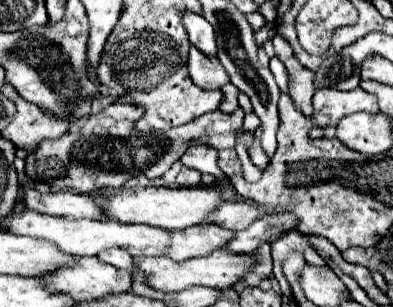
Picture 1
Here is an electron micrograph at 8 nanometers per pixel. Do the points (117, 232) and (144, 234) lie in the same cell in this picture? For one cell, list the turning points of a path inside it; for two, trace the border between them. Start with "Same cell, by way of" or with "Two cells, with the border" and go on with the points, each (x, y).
Same cell, by way of (131, 233)

